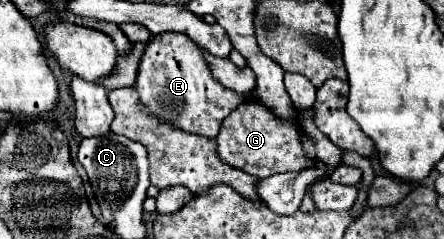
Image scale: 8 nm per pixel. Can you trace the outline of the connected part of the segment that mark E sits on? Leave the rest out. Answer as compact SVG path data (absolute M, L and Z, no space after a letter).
M158 34L150 38L138 68L136 90L142 104L160 122L206 138L216 138L222 120L246 100L244 94L232 92L218 84L218 80L212 80L200 48L184 34Z

